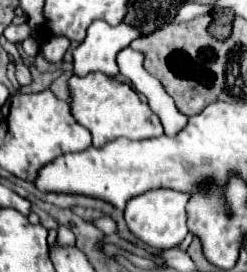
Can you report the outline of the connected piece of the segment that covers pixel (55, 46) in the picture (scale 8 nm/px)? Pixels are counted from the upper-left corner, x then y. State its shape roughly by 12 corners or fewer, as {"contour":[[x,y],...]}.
{"contour":[[49,34],[41,52],[49,62],[63,60],[69,38]]}

